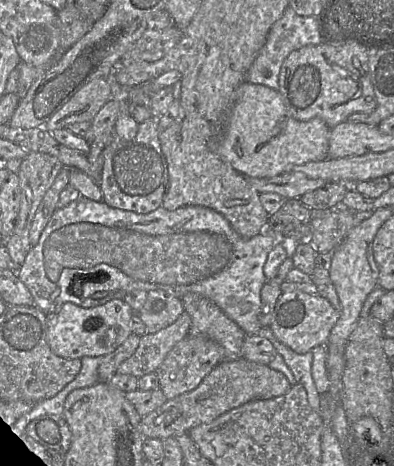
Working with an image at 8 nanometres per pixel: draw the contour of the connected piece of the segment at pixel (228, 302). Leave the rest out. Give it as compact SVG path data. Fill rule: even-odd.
M79 196L67 206L55 210L38 243L28 252L17 275L30 291L34 306L46 314L57 311L67 302L83 308L96 307L112 299L124 299L125 294L132 290L162 289L180 299L188 292L198 293L216 304L246 335L267 338L283 357L296 382L306 389L309 405L319 413L321 394L329 389L326 346L320 345L306 354L297 354L278 341L270 327L264 327L259 322L261 289L267 282L264 265L270 251L282 241L284 240L281 237L270 232L267 227L252 238L243 238L222 214L204 206L188 205L173 211L159 206L147 214L141 214L113 208L103 200L97 202ZM69 274L79 275L74 280L74 287Z

